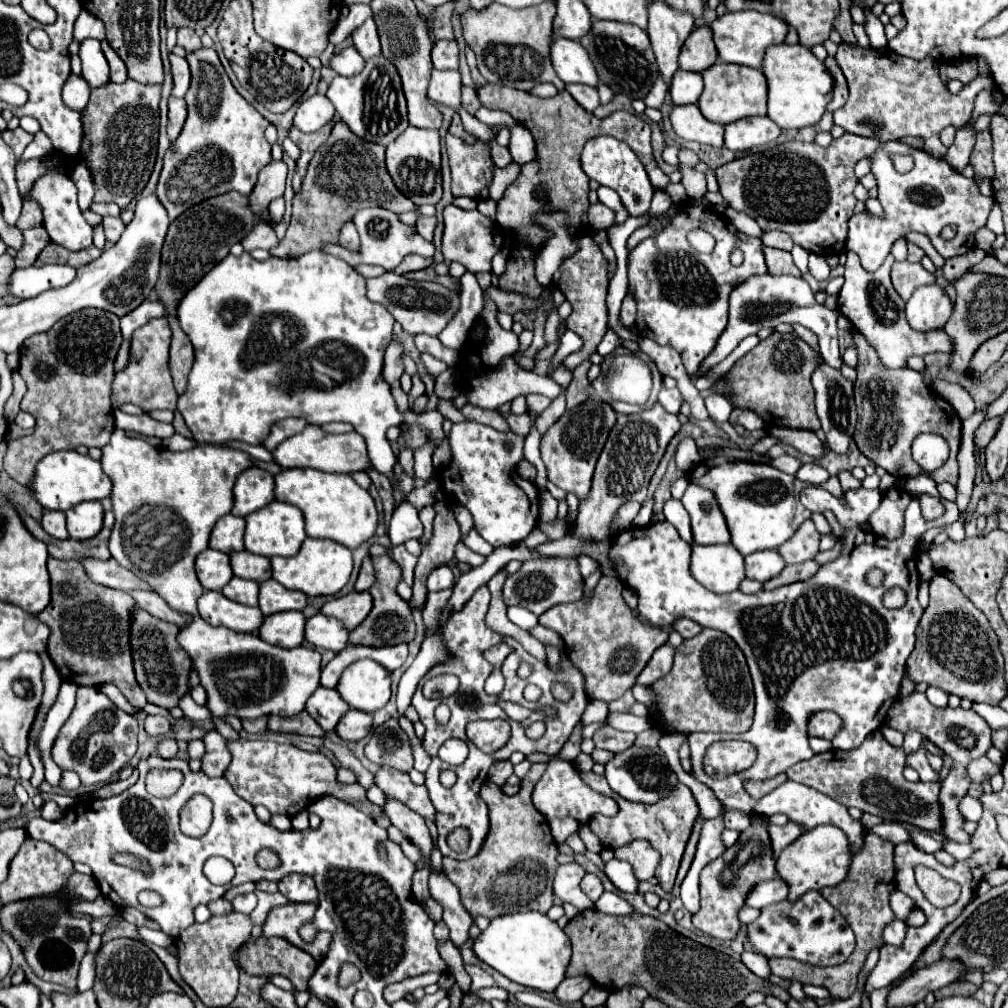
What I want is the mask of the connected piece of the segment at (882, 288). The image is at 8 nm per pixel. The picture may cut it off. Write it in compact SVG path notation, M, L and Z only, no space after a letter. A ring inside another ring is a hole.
M848 252L846 272L844 272L844 286L838 294L838 308L840 312L852 322L852 326L866 336L866 340L876 348L880 360L888 368L902 368L906 364L906 358L912 354L924 356L930 352L952 352L952 340L950 336L940 332L916 332L910 328L904 316L904 300L898 296L890 282L890 266L894 262L894 256L888 254L886 262L876 272L866 272L860 264L860 258L856 252Z

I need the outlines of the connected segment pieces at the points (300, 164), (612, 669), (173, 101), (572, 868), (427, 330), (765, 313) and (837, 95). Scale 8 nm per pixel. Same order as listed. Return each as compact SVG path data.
M330 120L324 128L320 128L318 132L312 132L312 134L304 134L304 132L300 132L300 130L294 128L294 126L290 128L290 140L296 142L296 144L300 146L300 150L302 150L302 156L300 156L300 160L296 162L296 172L294 172L294 182L292 182L294 192L300 190L302 176L306 174L306 166L308 166L310 158L314 156L316 148L320 148L320 144L324 144L324 142L328 140L328 136L330 136L330 132L332 132L332 124L336 124L336 120Z
M602 576L588 600L580 598L572 604L556 604L556 608L548 608L544 616L538 616L542 626L552 628L562 636L568 660L584 676L588 698L600 698L608 702L620 698L636 684L638 674L644 670L654 650L668 640L666 630L640 620L640 616L636 616L636 612L626 606L620 590L620 580Z
M170 98L170 104L168 104L170 112L168 112L168 136L170 140L176 140L176 136L180 134L182 126L184 126L184 120L186 120L186 102L182 98Z
M570 862L570 864L558 866L554 876L554 894L562 902L574 904L578 910L588 910L594 906L594 902L588 900L588 896L580 890L580 880L584 874L586 872L578 862Z
M386 272L378 278L368 278L366 290L368 290L366 296L372 302L386 306L392 312L392 316L396 318L396 322L400 322L402 328L410 334L438 336L442 332L442 328L448 324L448 320L452 320L452 314L456 314L460 308L460 296L456 290L450 290L436 282L408 280L394 272Z
M772 274L750 276L748 280L744 280L736 288L732 288L728 302L730 302L728 326L726 326L724 334L720 336L714 352L704 360L704 366L702 366L704 370L710 370L718 362L722 362L738 346L738 342L742 338L746 338L750 334L756 334L760 328L776 328L780 322L794 324L794 320L798 324L810 328L814 334L818 334L822 358L830 366L840 368L842 360L840 360L840 350L838 350L836 310L828 310L826 306L818 304L814 300L814 292L810 290L810 286L808 286L808 282L804 278L796 278L796 276L788 276L788 274L780 274L780 276L772 276Z
M828 56L828 58L824 60L824 64L826 64L826 68L830 70L830 74L832 74L832 78L834 78L834 96L832 96L832 102L828 104L826 110L834 112L834 110L838 110L838 108L842 108L842 106L846 104L846 100L848 100L848 86L846 86L846 78L844 78L844 74L840 72L840 66L836 64L834 58Z

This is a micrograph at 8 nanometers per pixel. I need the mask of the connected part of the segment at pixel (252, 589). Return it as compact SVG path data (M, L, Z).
M234 576L224 588L222 588L222 594L234 602L240 602L240 604L246 604L246 606L256 606L258 604L258 588L260 584L252 582L252 580L244 580L244 578L238 578Z

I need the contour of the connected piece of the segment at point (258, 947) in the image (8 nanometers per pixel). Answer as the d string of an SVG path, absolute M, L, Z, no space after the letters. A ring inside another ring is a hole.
M250 936L242 944L242 948L238 950L238 964L246 974L252 974L252 976L272 976L272 974L286 976L298 990L306 990L306 982L316 970L316 960L308 952L296 948L294 944L288 944L288 940L280 940L280 938L268 940L264 936L260 938Z

